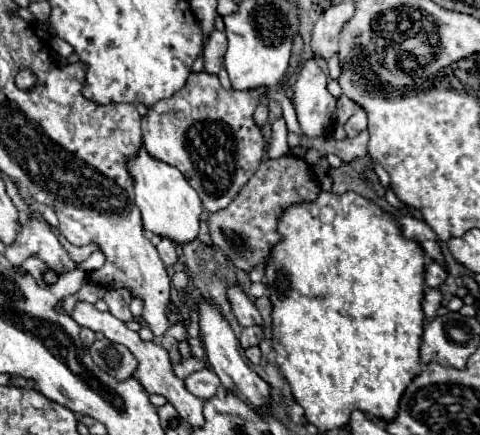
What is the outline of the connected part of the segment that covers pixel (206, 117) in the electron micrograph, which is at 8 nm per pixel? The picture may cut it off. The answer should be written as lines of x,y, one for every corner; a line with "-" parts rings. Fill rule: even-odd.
205,70
191,72
177,94
149,106
141,120
147,152
153,158
179,168
199,194
207,212
227,208
265,158
265,140
261,128
253,122
253,112
261,102
259,94
263,90
265,88
249,92
225,90
215,74

